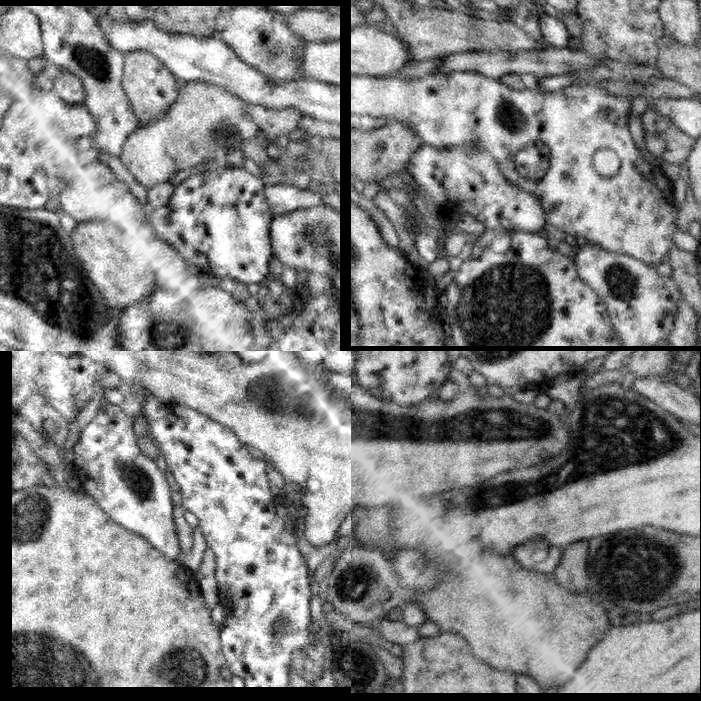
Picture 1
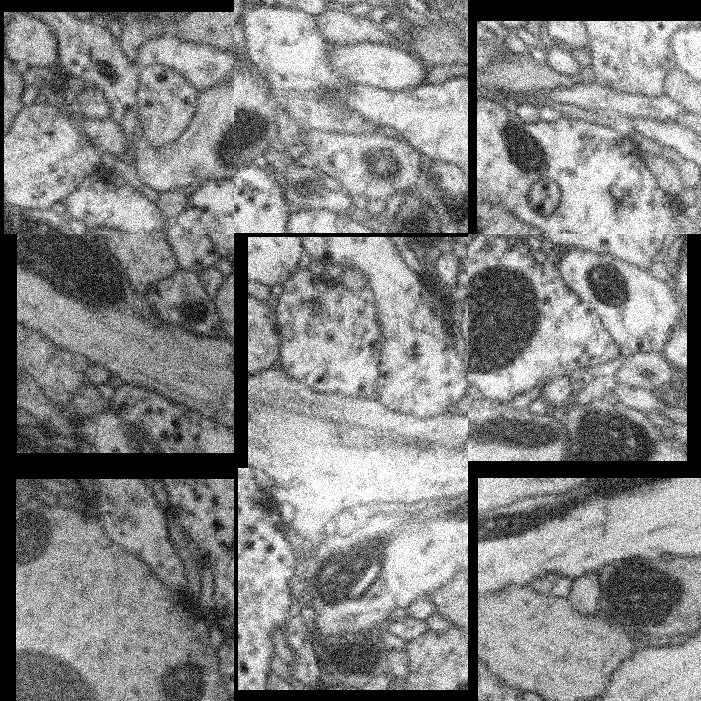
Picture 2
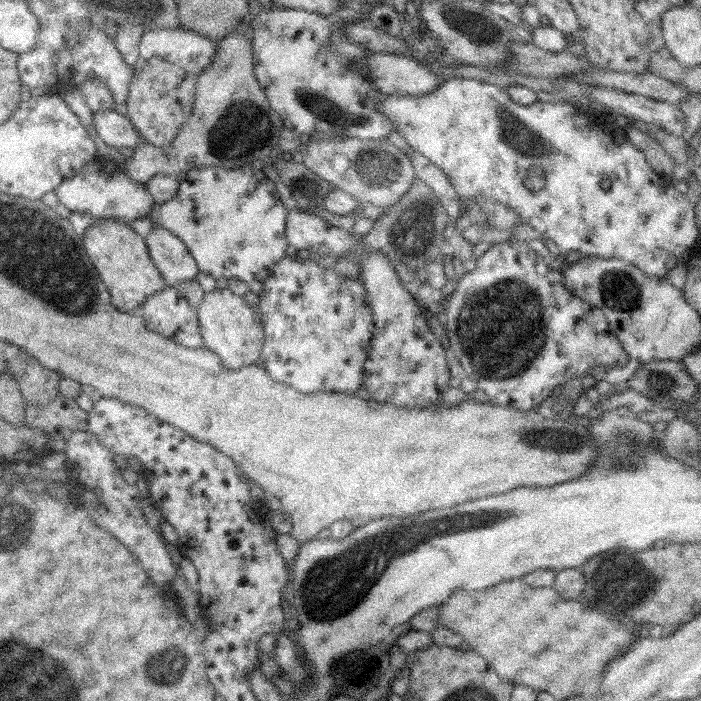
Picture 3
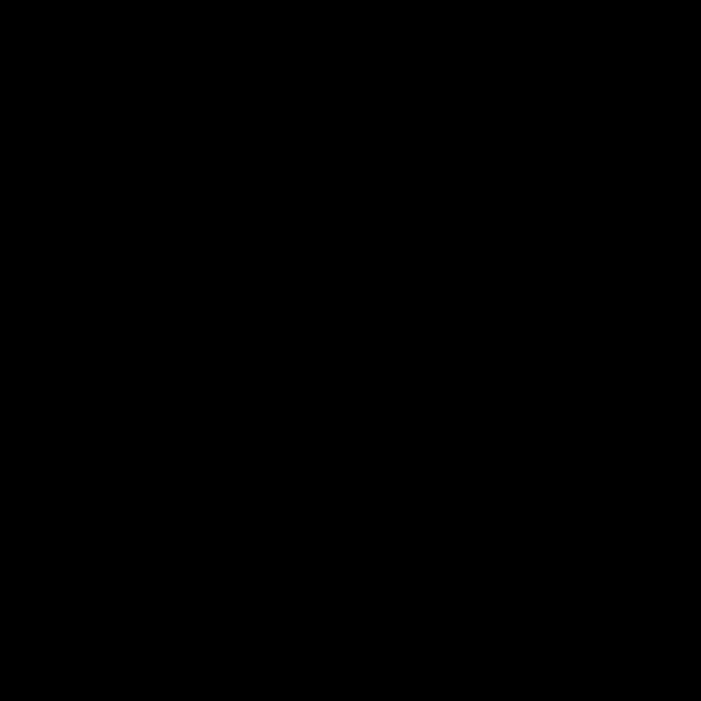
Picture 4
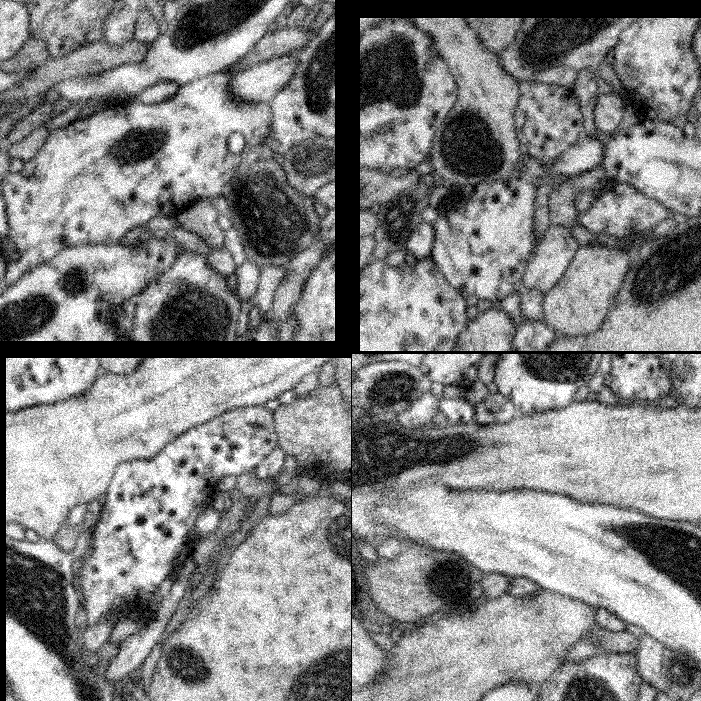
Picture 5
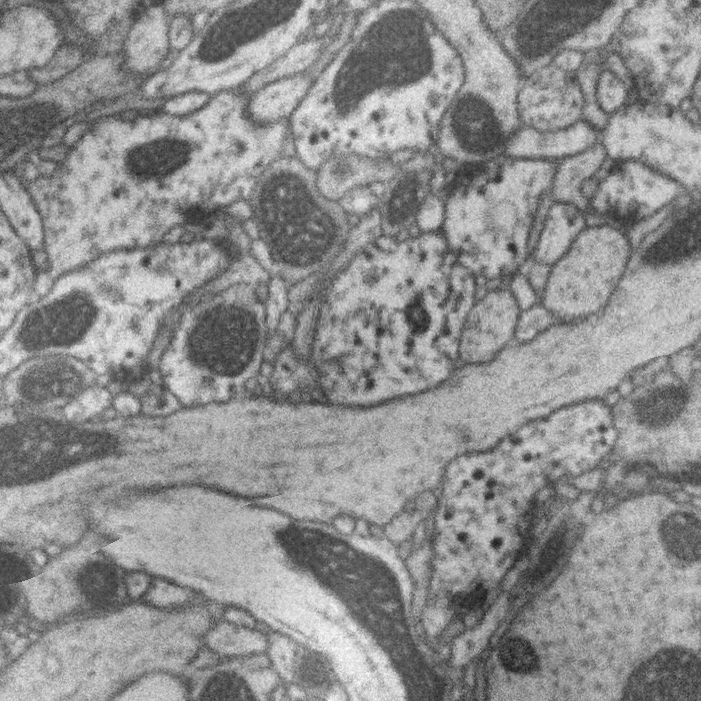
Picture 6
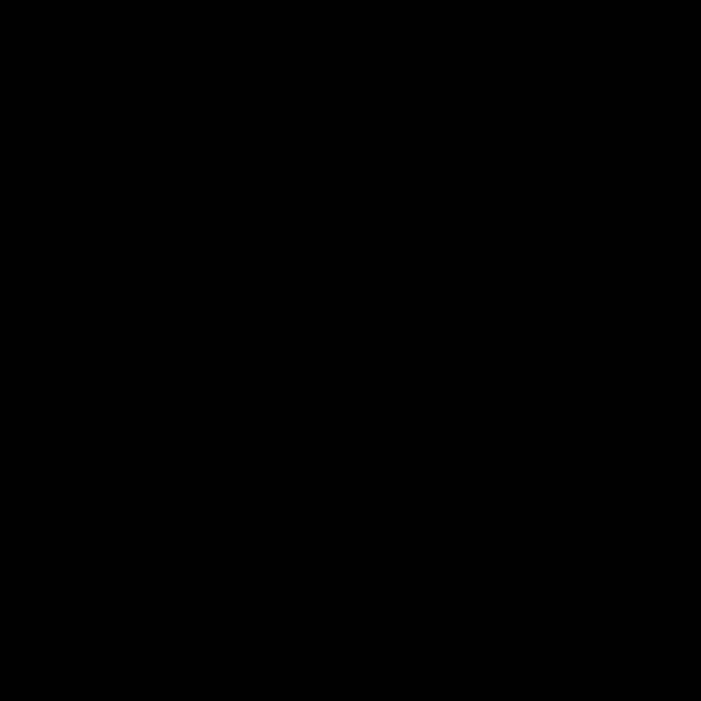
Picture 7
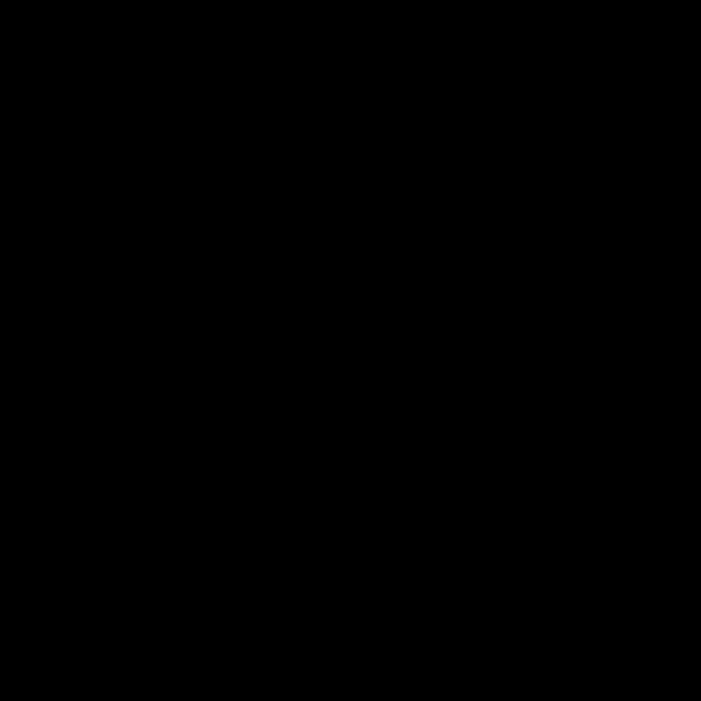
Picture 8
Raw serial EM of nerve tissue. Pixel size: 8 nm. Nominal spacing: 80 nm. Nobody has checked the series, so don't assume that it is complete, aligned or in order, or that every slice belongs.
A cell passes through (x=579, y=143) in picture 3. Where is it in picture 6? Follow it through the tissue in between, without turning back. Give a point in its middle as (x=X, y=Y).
(x=127, y=182)

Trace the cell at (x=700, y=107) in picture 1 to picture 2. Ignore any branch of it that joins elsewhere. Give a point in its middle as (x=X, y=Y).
(x=700, y=151)

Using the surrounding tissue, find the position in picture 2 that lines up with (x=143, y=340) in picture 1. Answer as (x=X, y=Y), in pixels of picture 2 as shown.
(x=165, y=314)

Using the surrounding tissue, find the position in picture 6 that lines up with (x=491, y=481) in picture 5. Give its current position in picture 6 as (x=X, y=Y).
(x=151, y=475)

